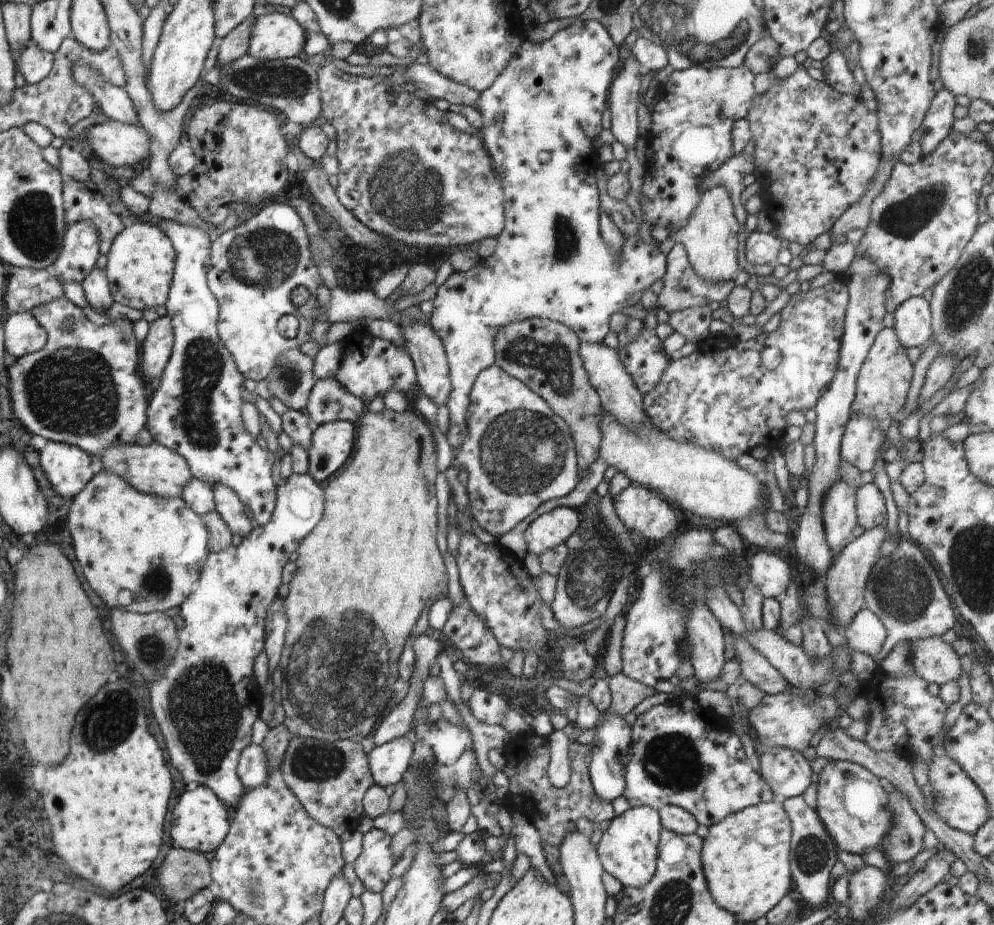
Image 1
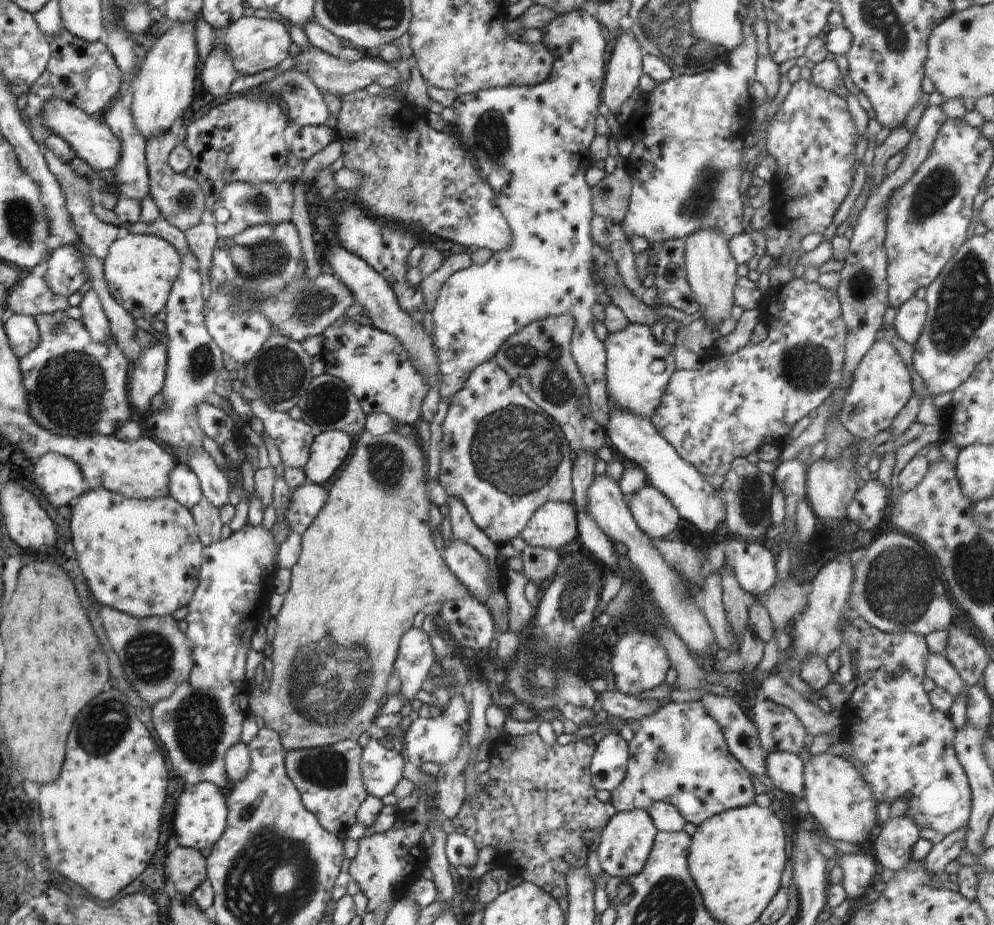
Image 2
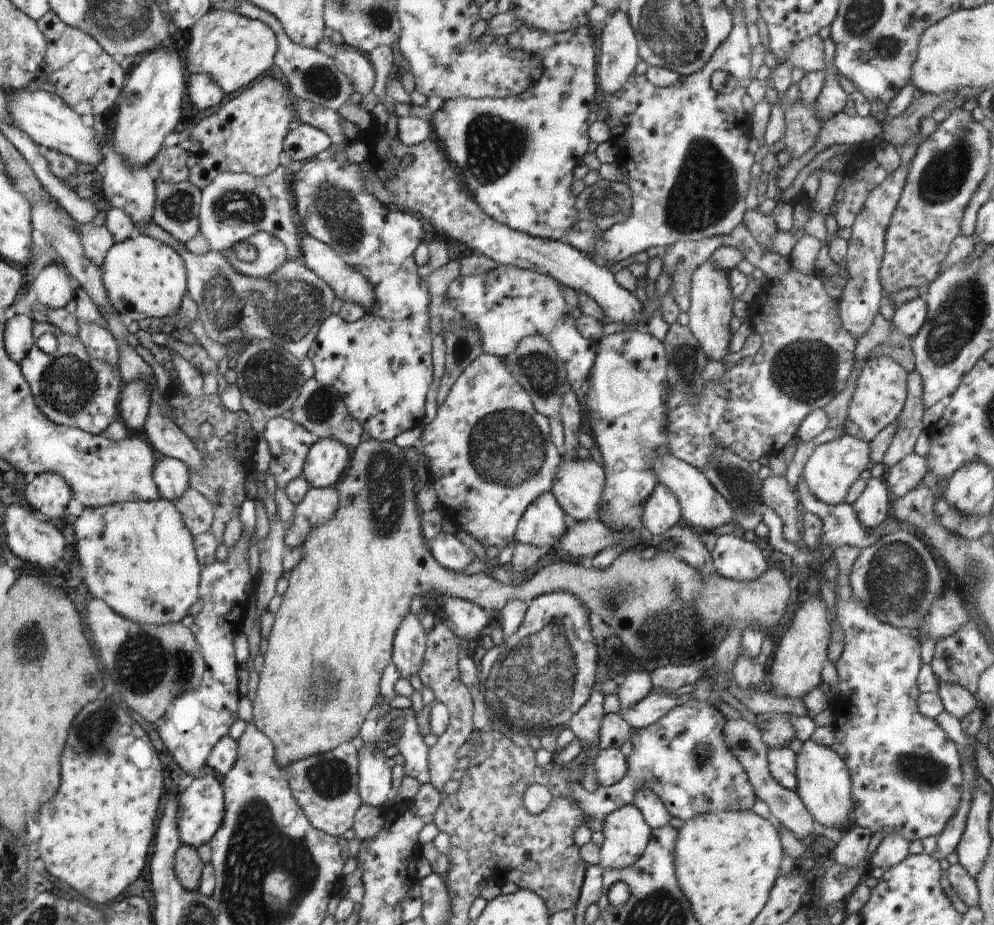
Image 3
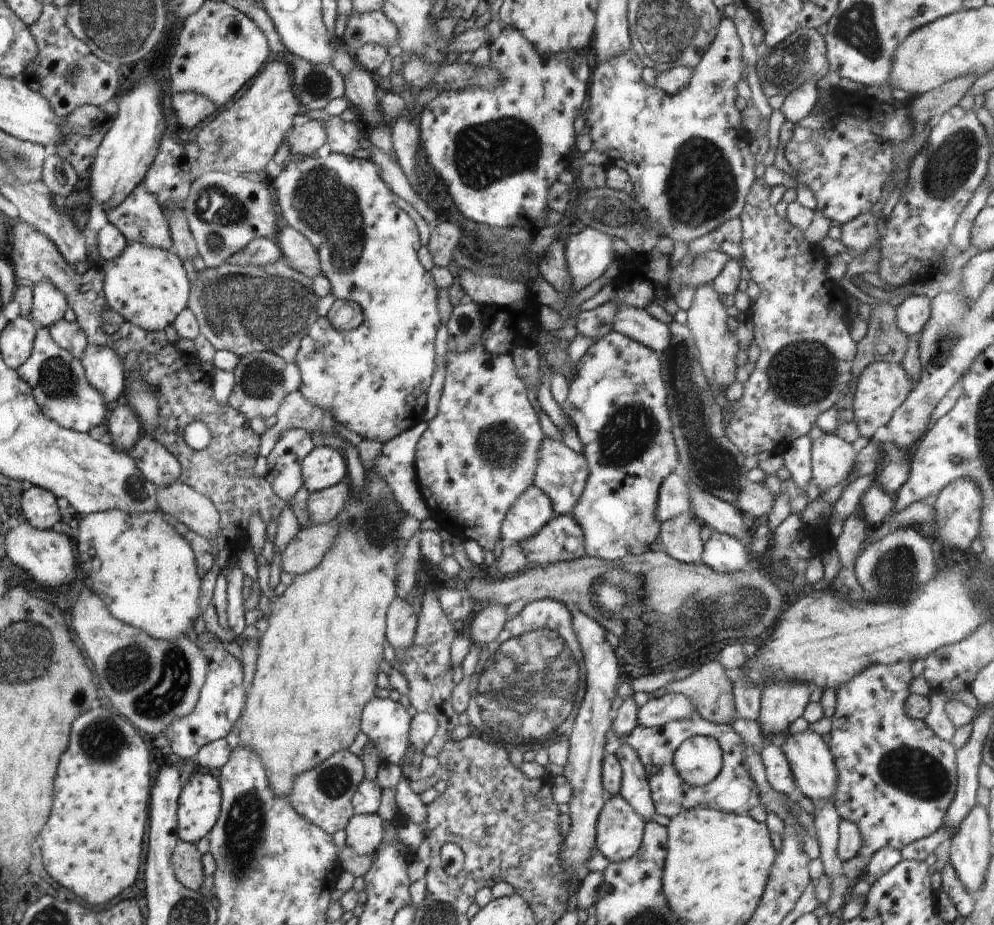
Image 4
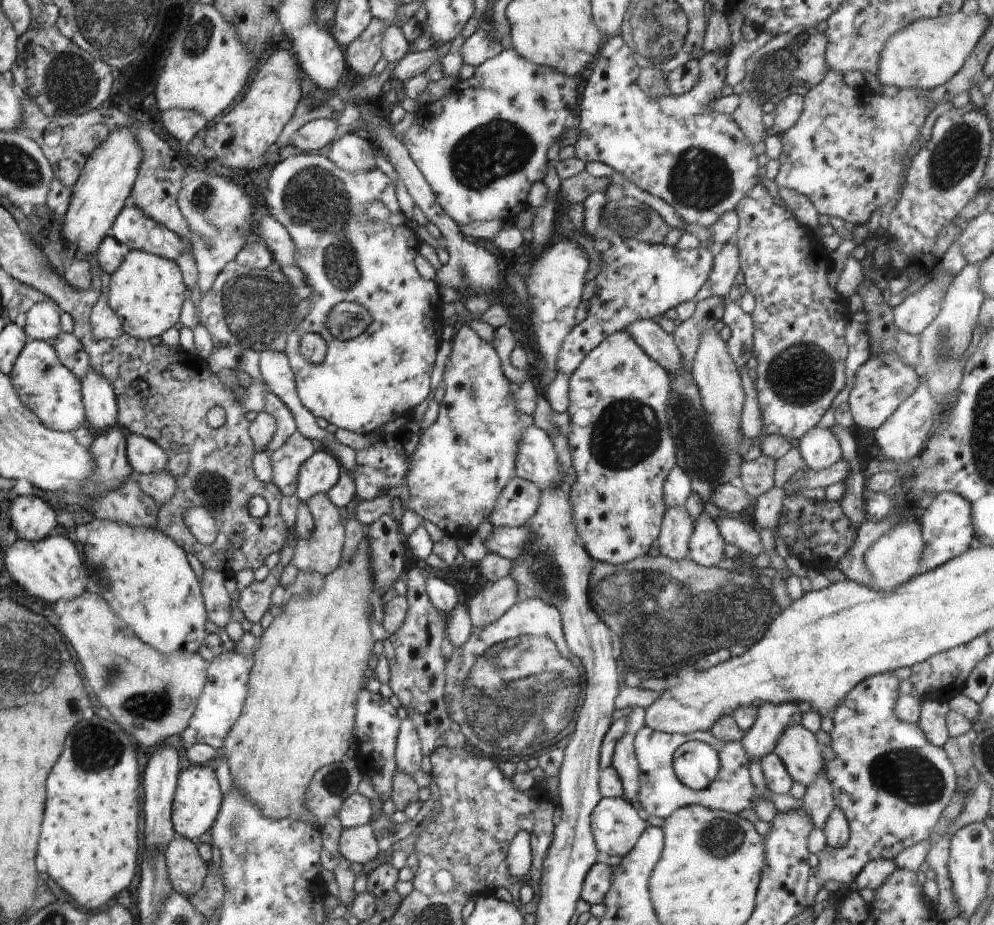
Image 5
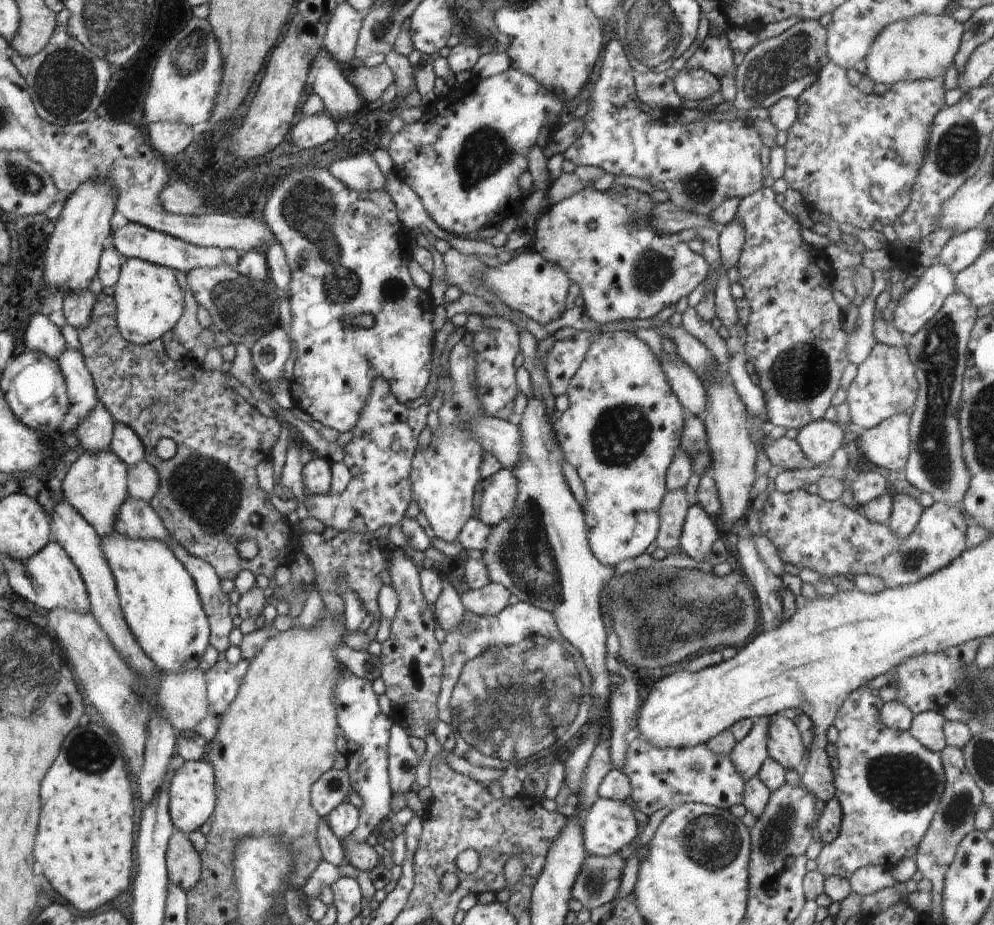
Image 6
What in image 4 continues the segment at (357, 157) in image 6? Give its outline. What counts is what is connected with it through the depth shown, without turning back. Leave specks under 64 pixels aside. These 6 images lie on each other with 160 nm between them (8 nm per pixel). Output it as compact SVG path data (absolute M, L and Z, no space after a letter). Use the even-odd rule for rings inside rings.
M324 109L310 111L304 119L311 118L324 124L326 138L330 151L353 156L354 152L360 148L358 140L363 138L361 126L356 122L344 122L340 116L328 114Z

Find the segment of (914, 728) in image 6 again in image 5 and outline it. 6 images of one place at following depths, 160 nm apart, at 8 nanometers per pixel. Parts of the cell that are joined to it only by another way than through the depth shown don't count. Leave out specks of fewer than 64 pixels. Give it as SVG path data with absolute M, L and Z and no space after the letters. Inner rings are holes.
M947 700L942 703L938 701L921 702L921 715L916 723L934 746L943 747L950 737L945 721L948 711Z

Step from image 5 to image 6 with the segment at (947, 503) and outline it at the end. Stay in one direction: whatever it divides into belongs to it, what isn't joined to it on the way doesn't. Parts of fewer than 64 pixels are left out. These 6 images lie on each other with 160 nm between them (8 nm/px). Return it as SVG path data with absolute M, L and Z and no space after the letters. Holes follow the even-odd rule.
M806 489L788 494L772 492L766 498L761 512L759 536L766 536L774 544L784 564L790 563L799 570L815 570L819 578L827 580L831 575L852 579L856 574L870 574L878 576L890 588L913 584L951 564L966 549L966 532L969 527L956 505L934 502L930 508L924 509L915 532L908 539L899 541L888 525L867 520L861 509L848 508L841 500L821 500L819 495L809 494Z

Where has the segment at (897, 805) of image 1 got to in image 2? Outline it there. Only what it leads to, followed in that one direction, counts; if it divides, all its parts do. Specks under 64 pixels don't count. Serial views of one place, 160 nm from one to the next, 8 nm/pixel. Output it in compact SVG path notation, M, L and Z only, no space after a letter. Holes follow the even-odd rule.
M910 816L888 818L870 846L875 861L894 871L905 868L913 859L913 847L920 839L920 830Z

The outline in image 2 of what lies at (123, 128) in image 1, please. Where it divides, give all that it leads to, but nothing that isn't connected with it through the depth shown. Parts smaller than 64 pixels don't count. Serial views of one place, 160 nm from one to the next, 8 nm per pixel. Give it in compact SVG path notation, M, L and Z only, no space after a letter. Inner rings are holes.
M64 100L46 102L42 116L44 116L46 129L50 129L53 134L66 140L76 155L92 168L98 170L113 169L123 158L123 142L107 126L105 120L95 120L82 109L76 108L75 105L66 104Z

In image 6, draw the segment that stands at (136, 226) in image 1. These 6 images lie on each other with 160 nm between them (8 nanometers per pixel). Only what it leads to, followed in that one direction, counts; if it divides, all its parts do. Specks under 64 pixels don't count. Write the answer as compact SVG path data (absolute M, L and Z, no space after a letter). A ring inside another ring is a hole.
M129 257L123 262L113 297L119 333L136 345L152 343L152 340L159 340L166 332L170 332L184 310L184 294L176 282L174 272L138 258Z

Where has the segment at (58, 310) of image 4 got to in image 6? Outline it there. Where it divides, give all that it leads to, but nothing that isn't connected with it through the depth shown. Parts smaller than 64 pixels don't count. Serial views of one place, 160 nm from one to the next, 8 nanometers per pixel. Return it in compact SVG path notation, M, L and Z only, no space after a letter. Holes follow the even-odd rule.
M34 311L24 337L27 349L46 353L52 360L57 360L62 352L66 352L67 344L53 320L49 312Z

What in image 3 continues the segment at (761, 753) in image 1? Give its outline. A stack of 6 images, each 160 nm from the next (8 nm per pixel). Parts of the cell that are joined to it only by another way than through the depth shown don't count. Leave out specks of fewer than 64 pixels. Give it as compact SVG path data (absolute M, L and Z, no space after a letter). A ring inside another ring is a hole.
M774 748L768 752L768 765L771 776L784 789L797 791L796 756L789 748Z

